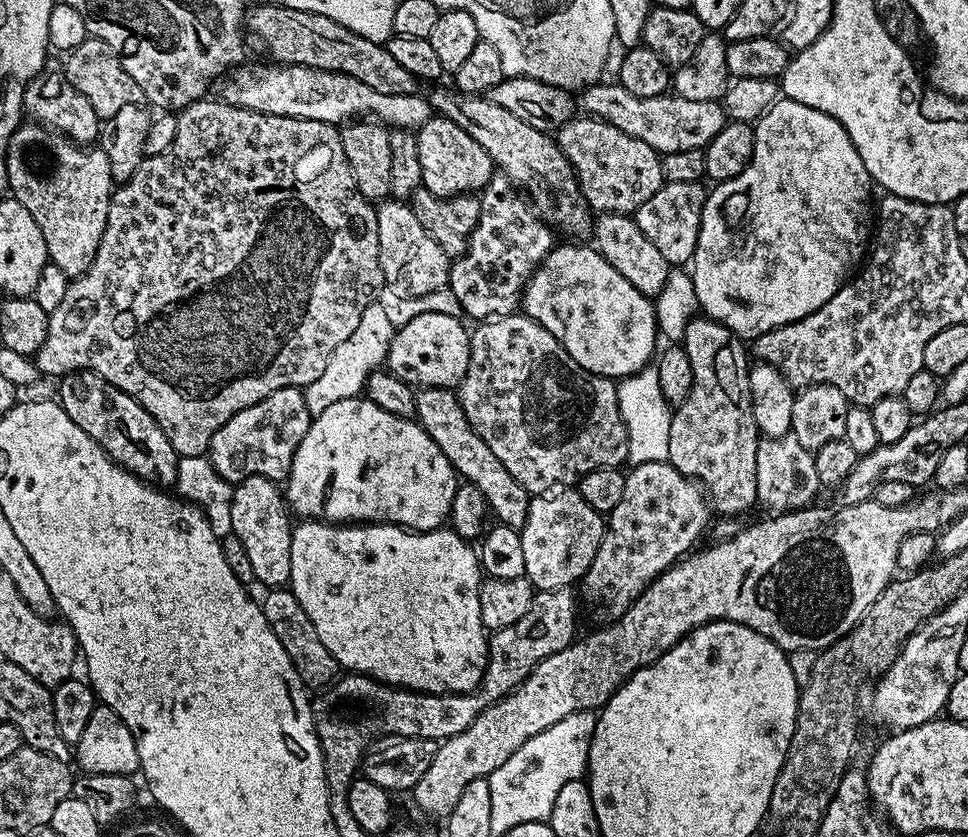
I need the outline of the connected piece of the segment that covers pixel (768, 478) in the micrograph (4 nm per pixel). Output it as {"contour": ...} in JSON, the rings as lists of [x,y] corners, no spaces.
{"contour":[[[791,434],[778,438],[761,439],[758,446],[758,494],[757,501],[765,504],[772,514],[794,512],[798,508],[809,507],[816,495],[822,492],[818,478],[818,466],[813,452],[806,450],[798,438]]]}

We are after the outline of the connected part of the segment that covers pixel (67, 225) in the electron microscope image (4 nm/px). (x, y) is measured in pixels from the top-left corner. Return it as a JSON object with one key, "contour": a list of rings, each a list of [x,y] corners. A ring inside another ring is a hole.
{"contour":[[[24,122],[10,138],[6,152],[2,172],[8,179],[7,191],[11,199],[22,202],[22,206],[34,214],[34,222],[38,222],[38,230],[42,230],[42,238],[46,242],[50,263],[59,266],[62,274],[69,278],[80,276],[90,262],[94,262],[94,254],[98,254],[98,242],[102,238],[102,230],[106,230],[108,203],[114,191],[114,181],[104,151],[99,146],[73,144],[68,137],[45,128],[43,124]]]}

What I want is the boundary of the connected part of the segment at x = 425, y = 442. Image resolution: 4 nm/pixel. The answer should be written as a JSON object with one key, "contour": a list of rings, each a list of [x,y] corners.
{"contour":[[[357,395],[335,402],[309,424],[288,471],[286,503],[300,518],[319,518],[325,522],[383,522],[414,532],[434,532],[450,514],[457,483],[456,469],[415,419],[390,414]]]}

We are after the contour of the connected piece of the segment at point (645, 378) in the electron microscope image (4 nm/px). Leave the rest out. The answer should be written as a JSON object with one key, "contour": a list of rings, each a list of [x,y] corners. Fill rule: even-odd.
{"contour":[[[649,366],[632,376],[625,375],[616,384],[618,410],[628,435],[627,463],[635,466],[646,462],[667,461],[670,454],[670,422],[673,409],[662,394],[655,367]]]}

